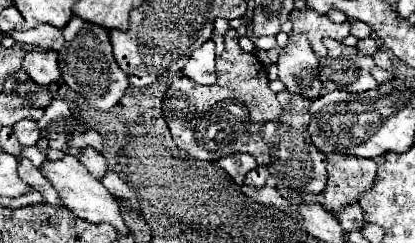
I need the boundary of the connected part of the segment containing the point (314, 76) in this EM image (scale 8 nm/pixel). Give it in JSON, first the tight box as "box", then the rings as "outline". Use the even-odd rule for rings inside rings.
{"box":[276,35,322,101],"outline":[[[304,35],[290,37],[286,53],[280,55],[276,67],[278,79],[292,95],[304,97],[308,101],[320,97],[322,83],[318,79],[318,57]]]}

